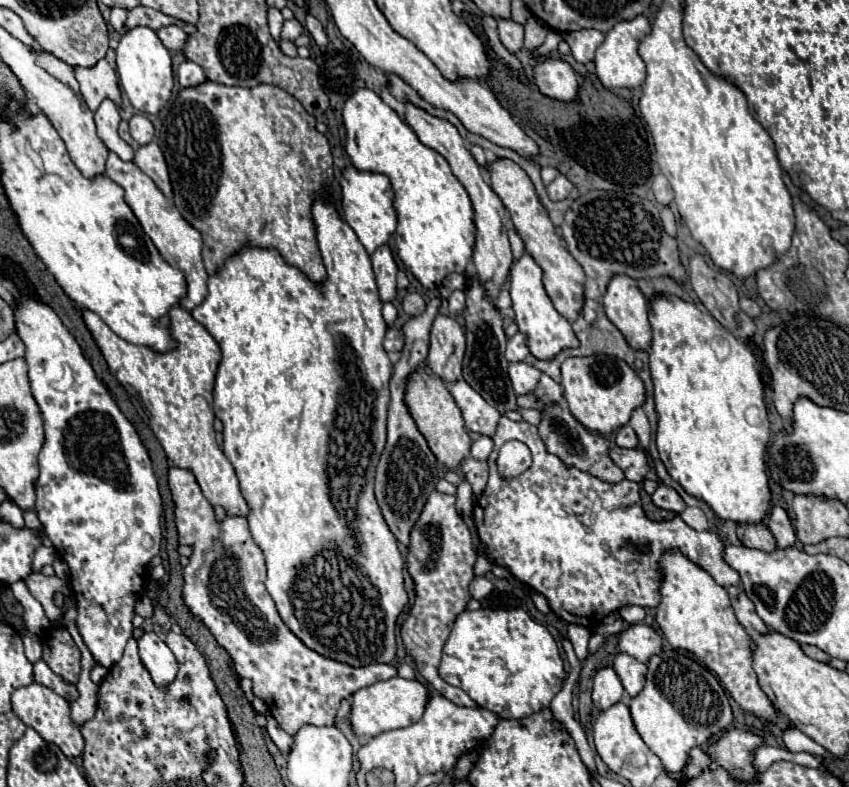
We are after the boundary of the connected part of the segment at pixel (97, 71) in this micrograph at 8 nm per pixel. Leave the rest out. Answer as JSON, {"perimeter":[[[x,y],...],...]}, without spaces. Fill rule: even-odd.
{"perimeter":[[[99,60],[95,66],[81,68],[75,66],[75,78],[81,86],[81,94],[91,110],[97,110],[103,98],[111,98],[115,104],[121,102],[121,92],[117,86],[117,74],[107,64],[107,60]]]}

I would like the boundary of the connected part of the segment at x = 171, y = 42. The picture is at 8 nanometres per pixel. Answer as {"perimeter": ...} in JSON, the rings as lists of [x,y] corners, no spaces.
{"perimeter":[[[167,26],[167,28],[159,30],[157,36],[163,42],[163,46],[169,48],[169,50],[173,50],[173,52],[183,52],[185,42],[189,38],[187,32],[183,32],[179,26]]]}

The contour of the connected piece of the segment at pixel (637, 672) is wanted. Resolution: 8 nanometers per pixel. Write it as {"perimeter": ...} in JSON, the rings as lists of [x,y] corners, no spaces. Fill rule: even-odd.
{"perimeter":[[[617,654],[615,662],[613,662],[613,670],[617,672],[623,688],[627,690],[627,694],[631,698],[643,690],[645,676],[647,676],[647,666],[643,662],[635,660],[629,654]]]}

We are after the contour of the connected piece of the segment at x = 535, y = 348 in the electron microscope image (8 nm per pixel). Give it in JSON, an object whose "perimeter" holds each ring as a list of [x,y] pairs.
{"perimeter":[[[523,252],[519,260],[513,262],[511,266],[511,284],[509,284],[509,294],[513,300],[513,310],[515,310],[515,322],[519,326],[519,332],[525,334],[527,346],[531,354],[539,360],[549,360],[555,354],[559,354],[563,348],[577,348],[579,340],[575,338],[569,320],[565,320],[549,300],[545,288],[543,288],[543,270],[539,264],[533,260],[531,254]]]}

